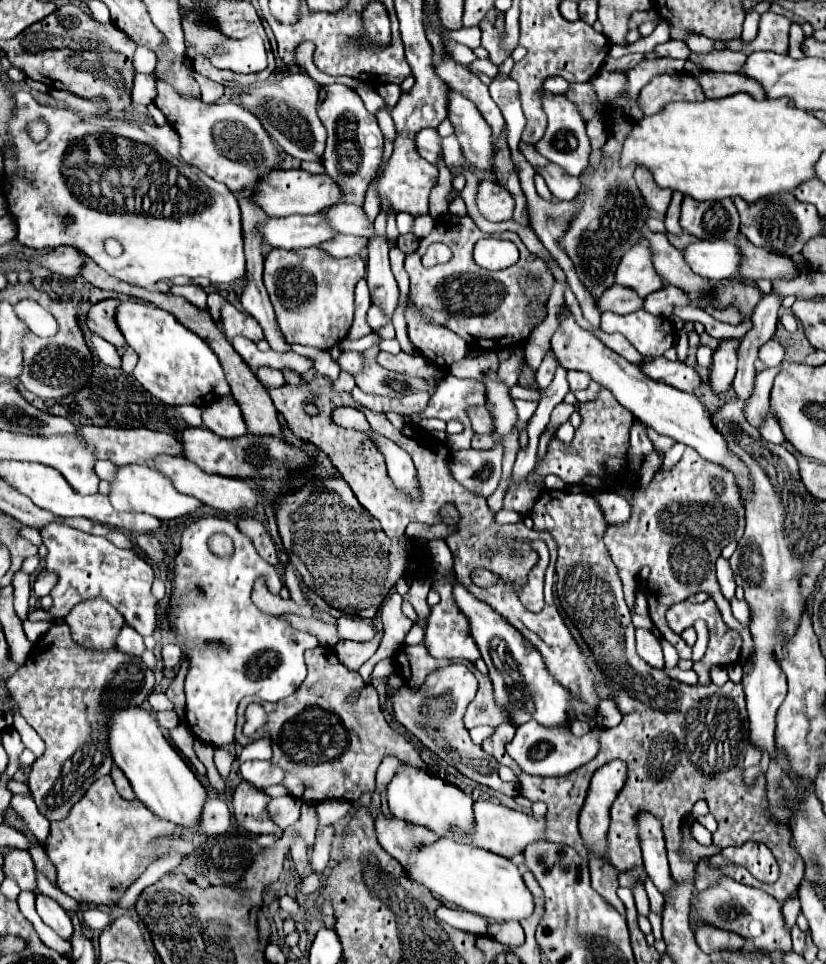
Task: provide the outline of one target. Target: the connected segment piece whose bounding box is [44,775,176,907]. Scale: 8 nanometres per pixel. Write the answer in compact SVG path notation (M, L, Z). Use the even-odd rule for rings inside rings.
M106 775L98 779L88 793L72 807L68 817L60 823L50 823L50 833L44 841L44 849L48 859L56 865L58 871L58 887L74 897L78 903L86 905L102 905L102 907L114 907L124 891L140 877L140 873L148 865L148 855L150 851L150 841L156 839L158 835L170 835L174 831L174 823L162 821L152 811L142 805L140 801L126 801L118 795L112 777Z

